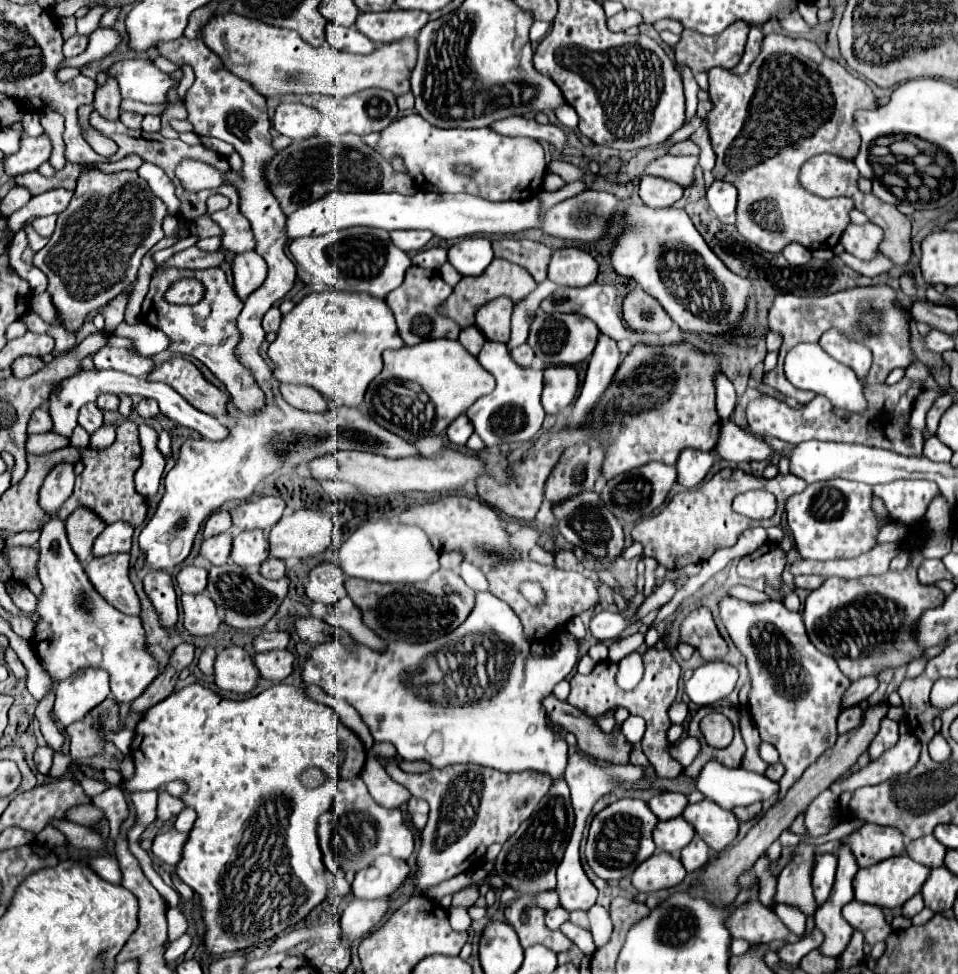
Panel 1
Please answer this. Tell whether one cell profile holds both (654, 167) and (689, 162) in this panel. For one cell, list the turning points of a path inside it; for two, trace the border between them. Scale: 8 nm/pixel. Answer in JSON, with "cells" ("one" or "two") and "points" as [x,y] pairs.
{"cells":"one","points":[[661,171]]}

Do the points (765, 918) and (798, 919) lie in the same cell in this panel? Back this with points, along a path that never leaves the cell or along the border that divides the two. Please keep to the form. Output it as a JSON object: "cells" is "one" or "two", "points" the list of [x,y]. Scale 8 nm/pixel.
{"cells":"two","points":[[773,907],[776,916],[778,916],[778,918],[780,918],[780,920],[783,921],[783,924],[795,936],[800,937]]}

